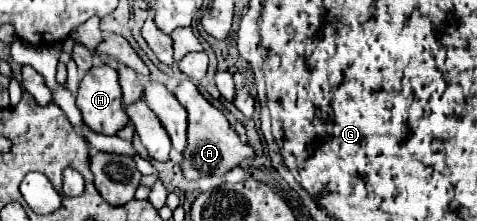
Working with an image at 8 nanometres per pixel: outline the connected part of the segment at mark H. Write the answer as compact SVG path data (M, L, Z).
M96 64L86 72L86 76L80 80L76 104L82 112L84 124L96 132L112 136L128 124L128 114L124 112L124 106L122 106L122 90L118 84L118 72L108 64Z

